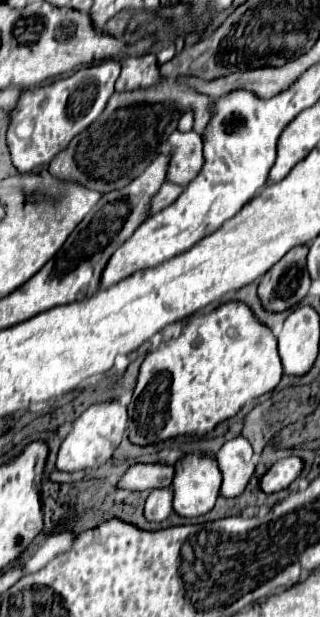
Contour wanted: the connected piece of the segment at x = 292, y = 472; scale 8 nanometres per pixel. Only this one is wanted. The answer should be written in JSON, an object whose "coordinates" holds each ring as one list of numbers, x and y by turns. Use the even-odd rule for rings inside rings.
{"coordinates":[[282,458,260,478,260,488,268,494,284,490,302,474,302,470,304,470,304,460]]}

